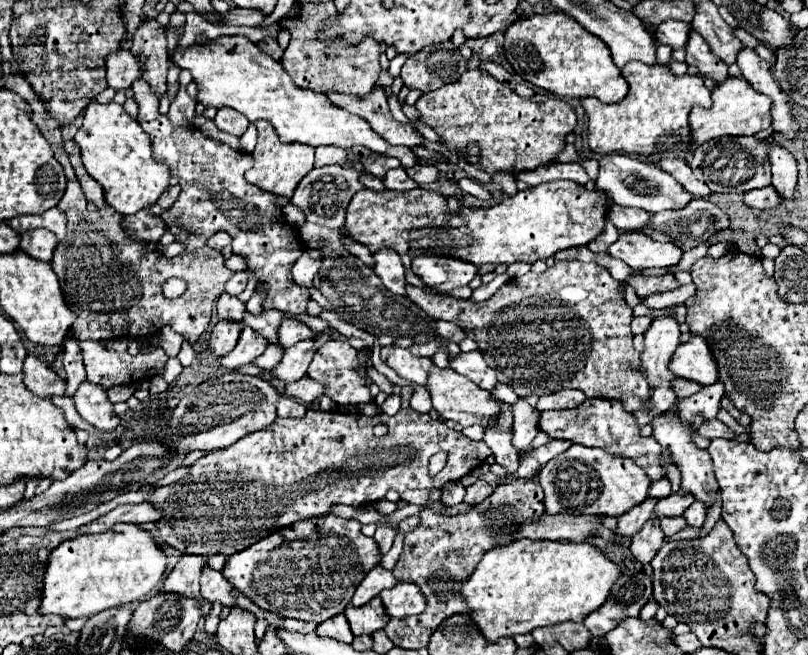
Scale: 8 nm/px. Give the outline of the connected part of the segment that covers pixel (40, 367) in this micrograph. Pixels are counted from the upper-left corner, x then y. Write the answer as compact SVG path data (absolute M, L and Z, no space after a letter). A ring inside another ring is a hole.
M27 355L23 363L23 377L29 391L33 391L39 397L53 397L63 395L65 381L59 379L59 375L37 355Z

